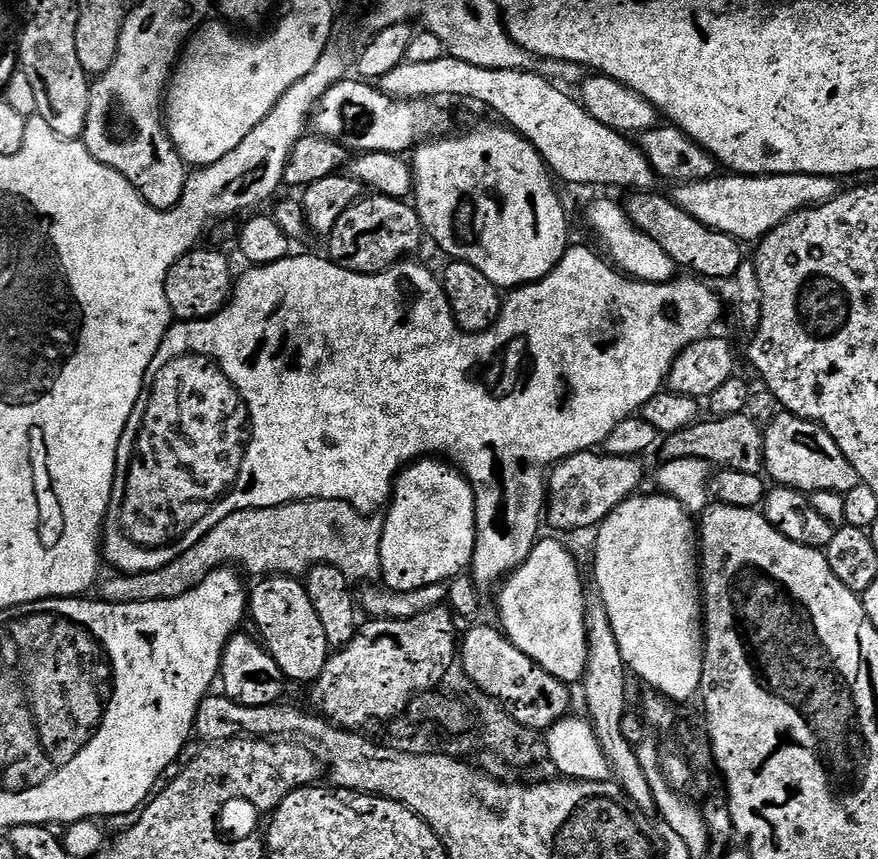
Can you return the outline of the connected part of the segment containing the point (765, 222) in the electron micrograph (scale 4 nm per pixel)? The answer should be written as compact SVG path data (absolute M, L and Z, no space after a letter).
M717 174L710 180L681 183L672 199L698 222L716 232L730 234L735 240L759 241L798 212L811 210L830 202L842 191L841 181L834 176L778 174L777 176L741 176Z

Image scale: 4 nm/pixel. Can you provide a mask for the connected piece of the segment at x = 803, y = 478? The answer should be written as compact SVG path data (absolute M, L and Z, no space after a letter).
M784 410L781 416L764 428L764 467L777 485L797 488L805 494L813 492L839 492L854 490L862 481L858 470L850 466L846 454L830 438L830 434L815 420L804 420Z

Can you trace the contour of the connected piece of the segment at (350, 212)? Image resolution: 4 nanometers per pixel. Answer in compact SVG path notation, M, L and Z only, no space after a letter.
M379 194L369 196L369 200L368 197L361 198L354 206L347 208L338 218L338 222L334 222L332 233L326 237L326 244L328 244L326 256L333 264L342 266L351 272L375 274L411 257L408 255L419 250L420 239L425 239L426 233L423 224L420 222L420 216L411 203L405 202L403 199Z

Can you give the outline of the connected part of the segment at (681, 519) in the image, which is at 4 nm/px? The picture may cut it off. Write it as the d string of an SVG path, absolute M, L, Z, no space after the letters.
M635 494L619 506L600 524L596 536L596 582L600 586L599 601L610 614L610 624L614 626L614 636L618 638L618 650L622 650L625 669L637 681L643 682L649 689L661 692L672 702L688 700L699 693L704 669L704 613L702 611L702 577L700 574L700 557L698 555L698 528L694 523L693 513L687 512L672 496L655 494L656 496L642 496Z

